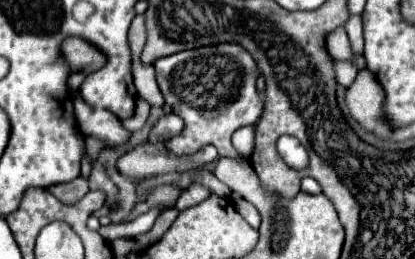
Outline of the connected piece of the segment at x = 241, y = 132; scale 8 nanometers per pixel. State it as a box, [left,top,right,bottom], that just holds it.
[232,127,254,157]

